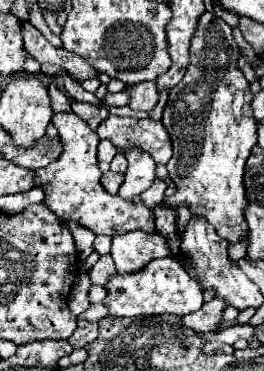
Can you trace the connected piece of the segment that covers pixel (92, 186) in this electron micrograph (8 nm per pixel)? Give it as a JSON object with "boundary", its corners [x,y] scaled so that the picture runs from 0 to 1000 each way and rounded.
{"boundary":[[[277,302],[254,307],[208,307],[201,334],[223,350],[223,367],[246,388],[239,426],[216,437],[193,437],[178,453],[133,458],[140,501],[170,512],[170,544],[178,555],[239,593],[299,598],[307,609],[352,620],[360,631],[405,631],[443,636],[504,620],[542,620],[557,631],[587,625],[587,593],[580,571],[549,555],[534,528],[511,534],[458,534],[443,523],[398,518],[383,501],[383,458],[367,447],[367,388],[375,367],[322,334],[322,323],[299,323]]]}

